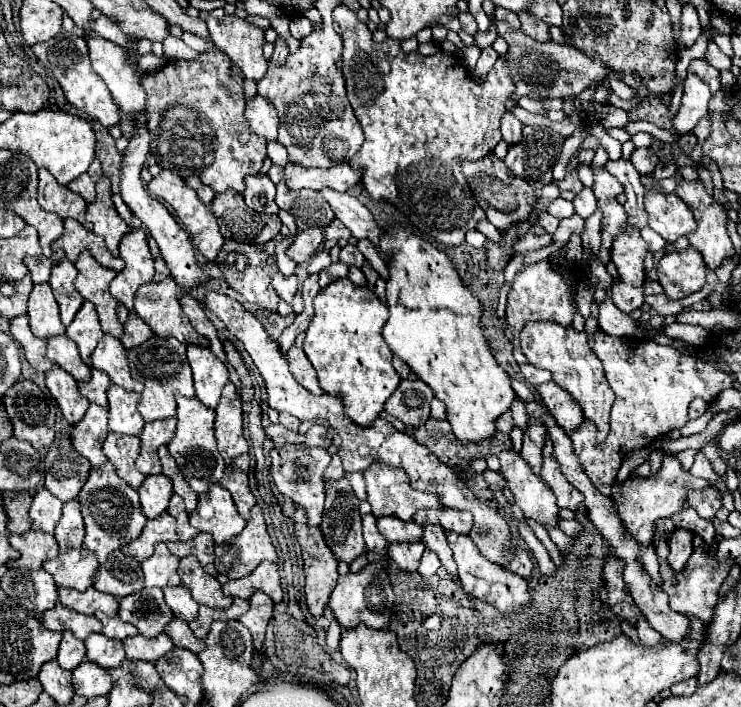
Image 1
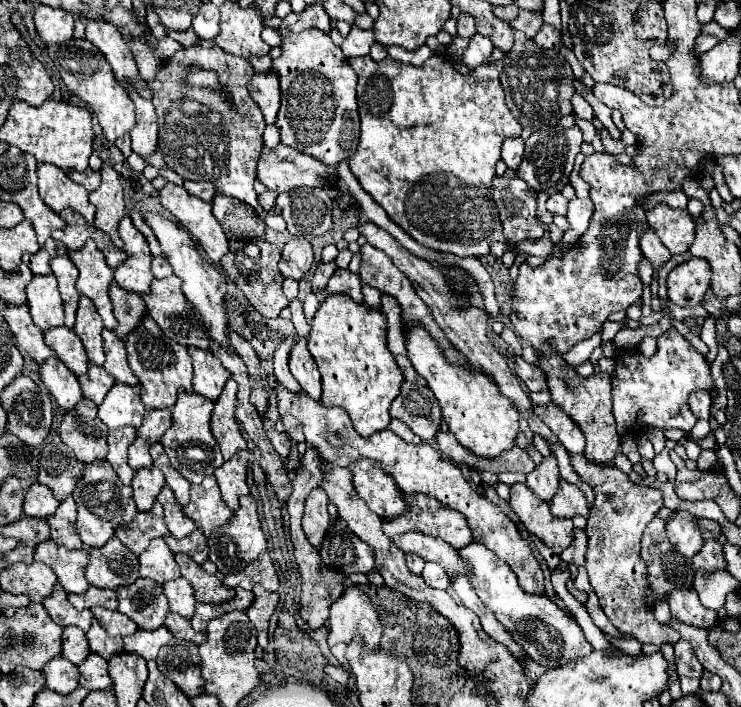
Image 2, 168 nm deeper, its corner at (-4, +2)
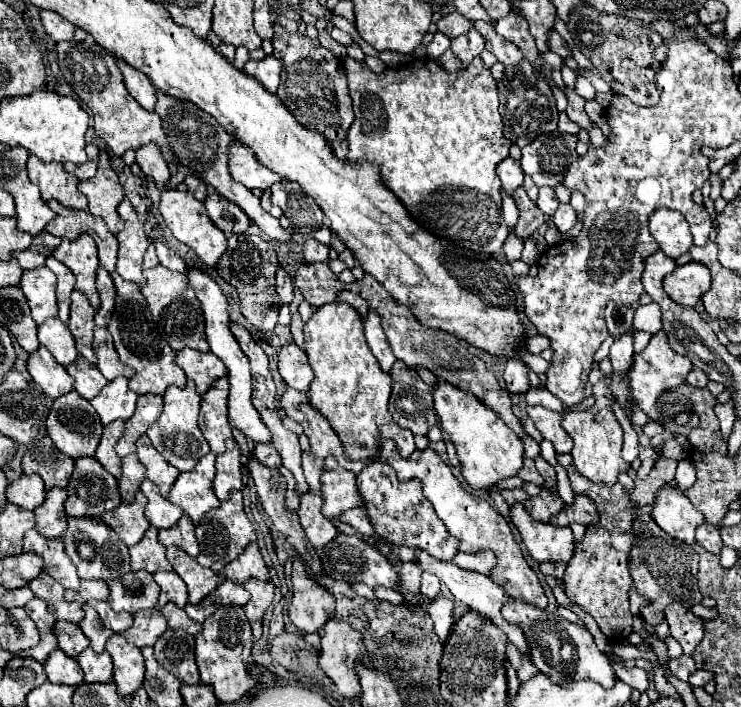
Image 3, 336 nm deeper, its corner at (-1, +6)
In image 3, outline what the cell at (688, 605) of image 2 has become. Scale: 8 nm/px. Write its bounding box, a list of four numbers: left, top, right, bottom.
[665,602,705,654]

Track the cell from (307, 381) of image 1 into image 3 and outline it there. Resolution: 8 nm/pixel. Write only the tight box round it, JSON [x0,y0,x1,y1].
[279,342,315,392]

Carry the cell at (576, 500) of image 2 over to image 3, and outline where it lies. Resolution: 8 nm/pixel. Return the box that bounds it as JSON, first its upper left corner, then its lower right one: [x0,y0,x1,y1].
[549,494,597,526]

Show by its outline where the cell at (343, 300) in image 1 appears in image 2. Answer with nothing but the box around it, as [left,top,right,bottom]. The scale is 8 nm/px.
[308,294,402,438]

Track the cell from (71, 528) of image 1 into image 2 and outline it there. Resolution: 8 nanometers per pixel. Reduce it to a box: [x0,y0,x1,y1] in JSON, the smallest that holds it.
[46,496,82,550]

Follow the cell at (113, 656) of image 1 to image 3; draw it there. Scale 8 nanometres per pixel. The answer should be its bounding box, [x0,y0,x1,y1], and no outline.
[79,604,113,652]

